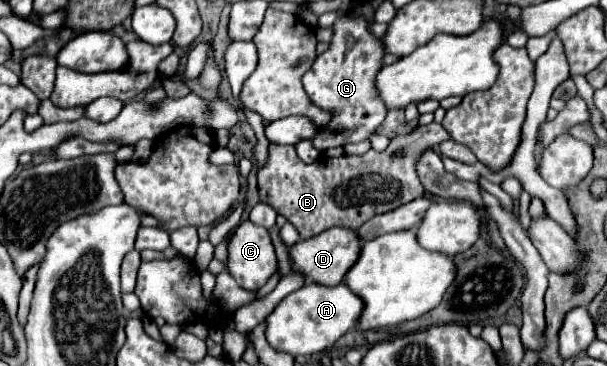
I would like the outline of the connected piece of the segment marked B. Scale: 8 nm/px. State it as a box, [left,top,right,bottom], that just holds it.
[258,124,450,240]

